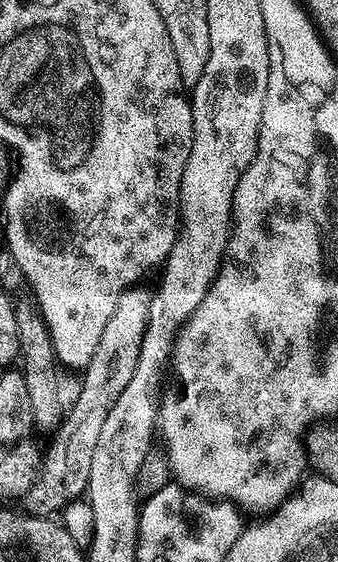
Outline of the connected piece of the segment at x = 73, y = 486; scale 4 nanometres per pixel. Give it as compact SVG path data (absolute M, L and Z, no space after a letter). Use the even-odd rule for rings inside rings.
M131 286L121 293L117 305L113 309L112 317L108 319L108 324L104 327L104 332L100 337L100 343L97 344L96 351L92 359L82 371L80 381L80 395L75 401L71 402L67 414L63 417L61 425L56 429L56 439L52 440L50 447L43 461L39 464L38 474L32 486L22 496L20 504L23 512L29 516L51 516L61 512L67 504L74 500L79 500L86 492L89 483L92 458L96 449L97 440L100 439L101 428L105 419L108 417L108 411L119 399L124 387L128 385L132 374L136 369L136 362L139 359L140 345L143 341L143 335L146 331L147 321L150 315L151 292L142 289L143 286Z

